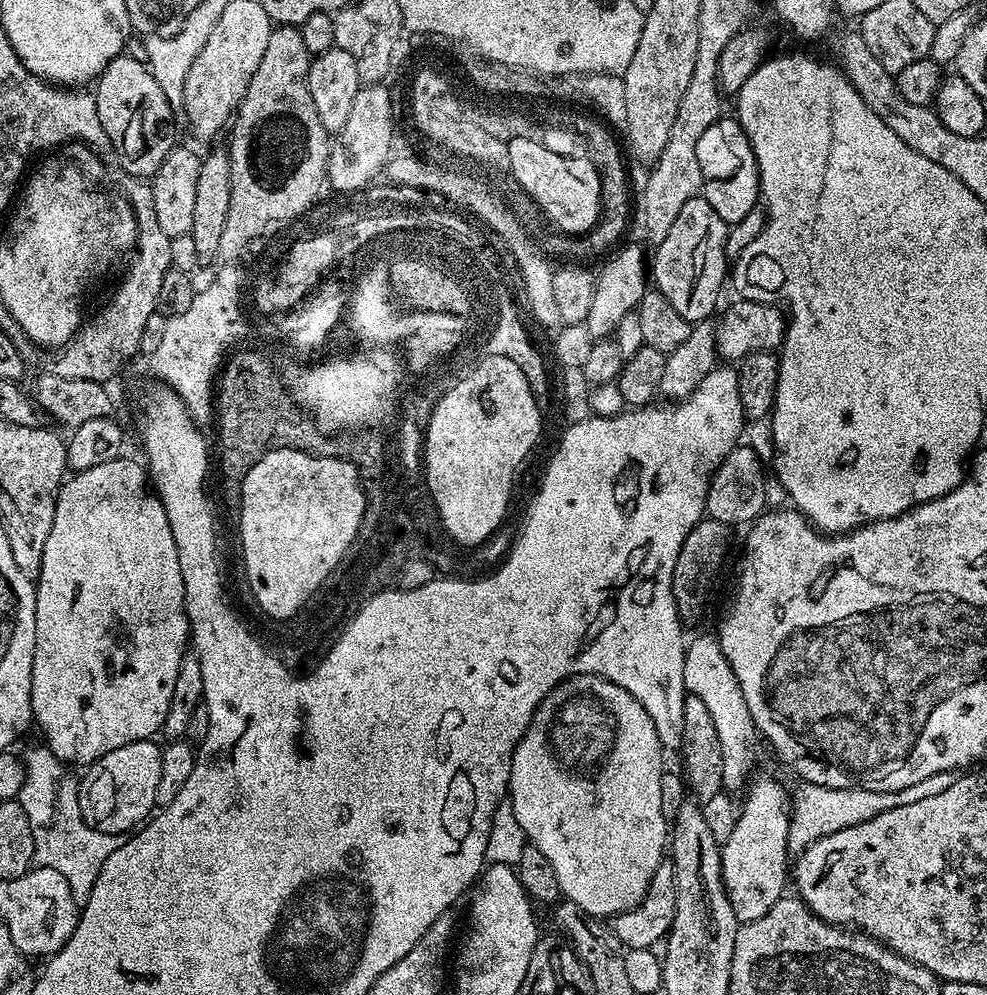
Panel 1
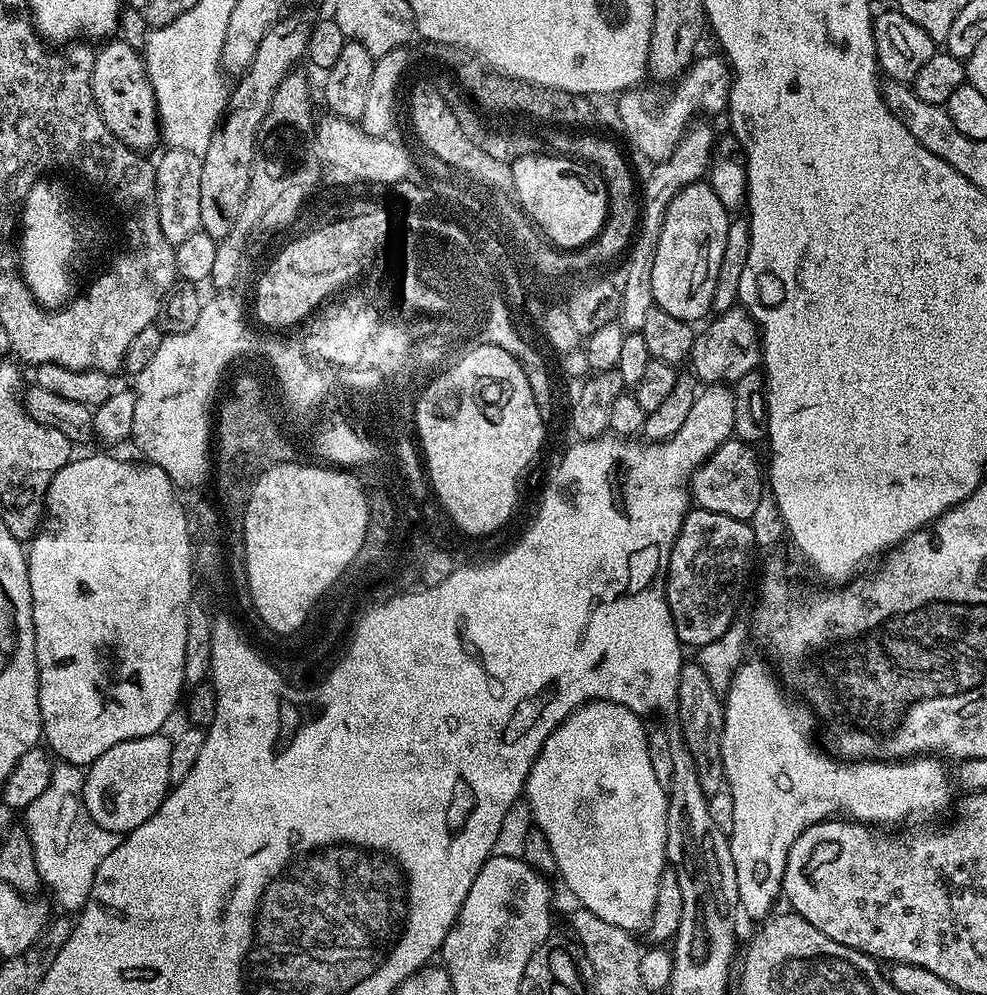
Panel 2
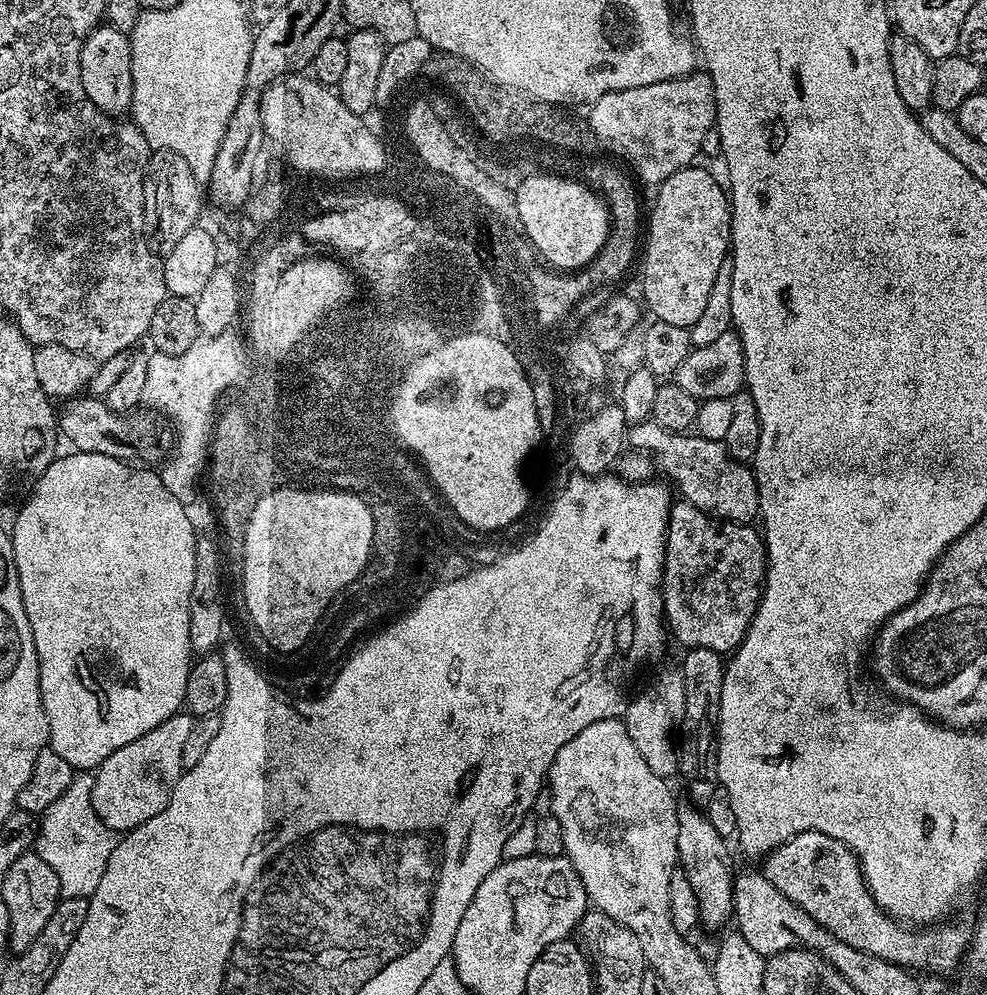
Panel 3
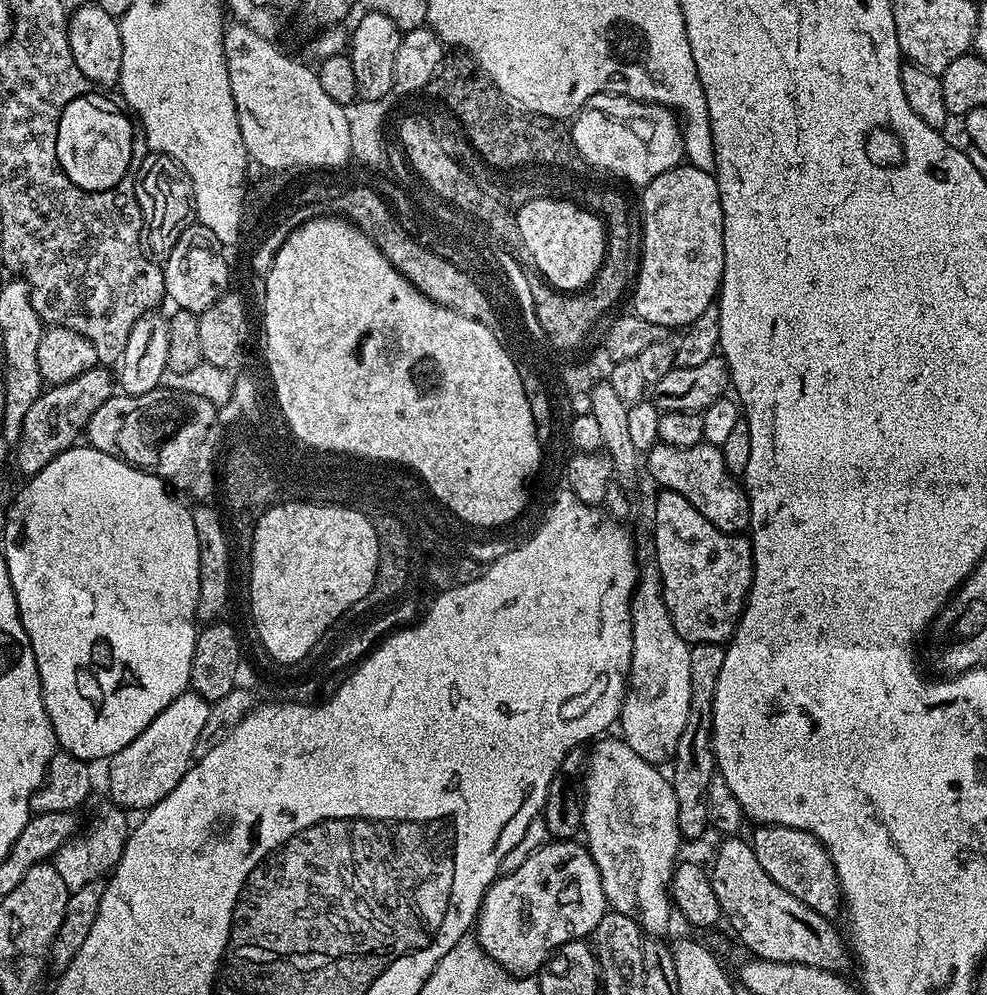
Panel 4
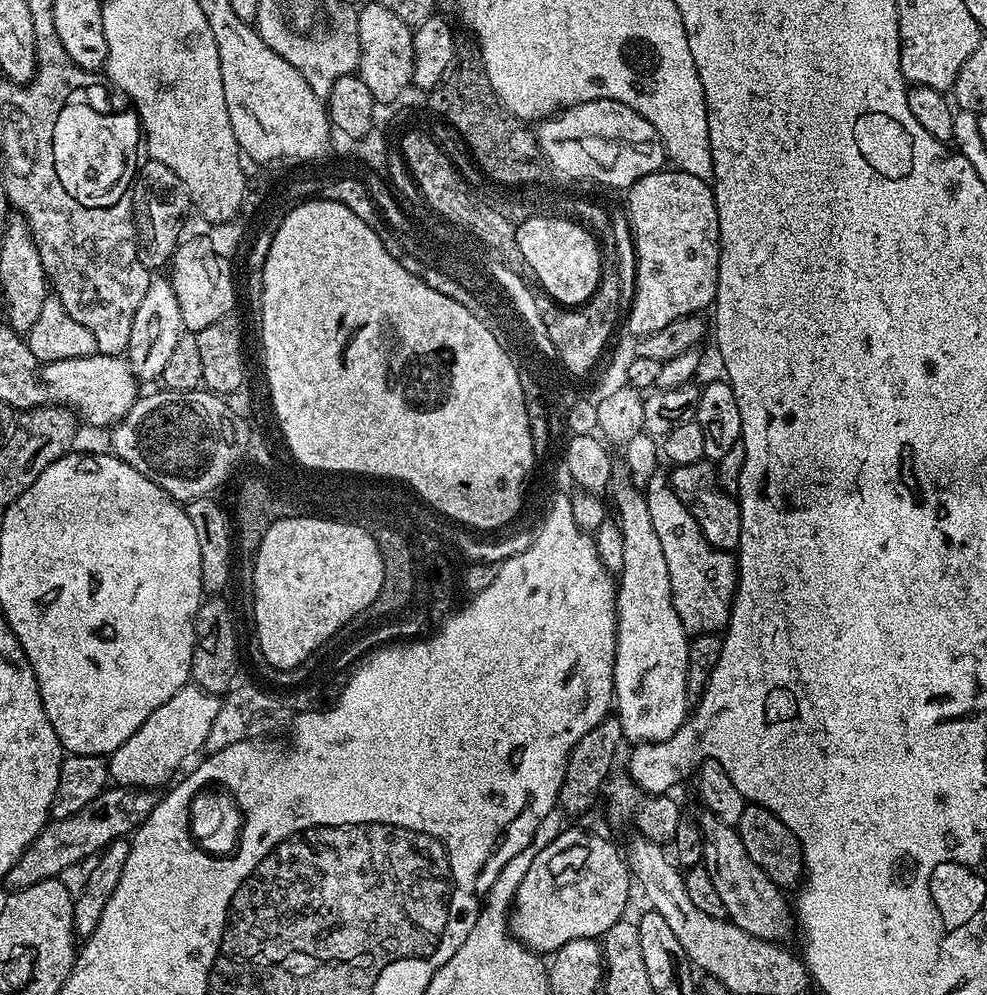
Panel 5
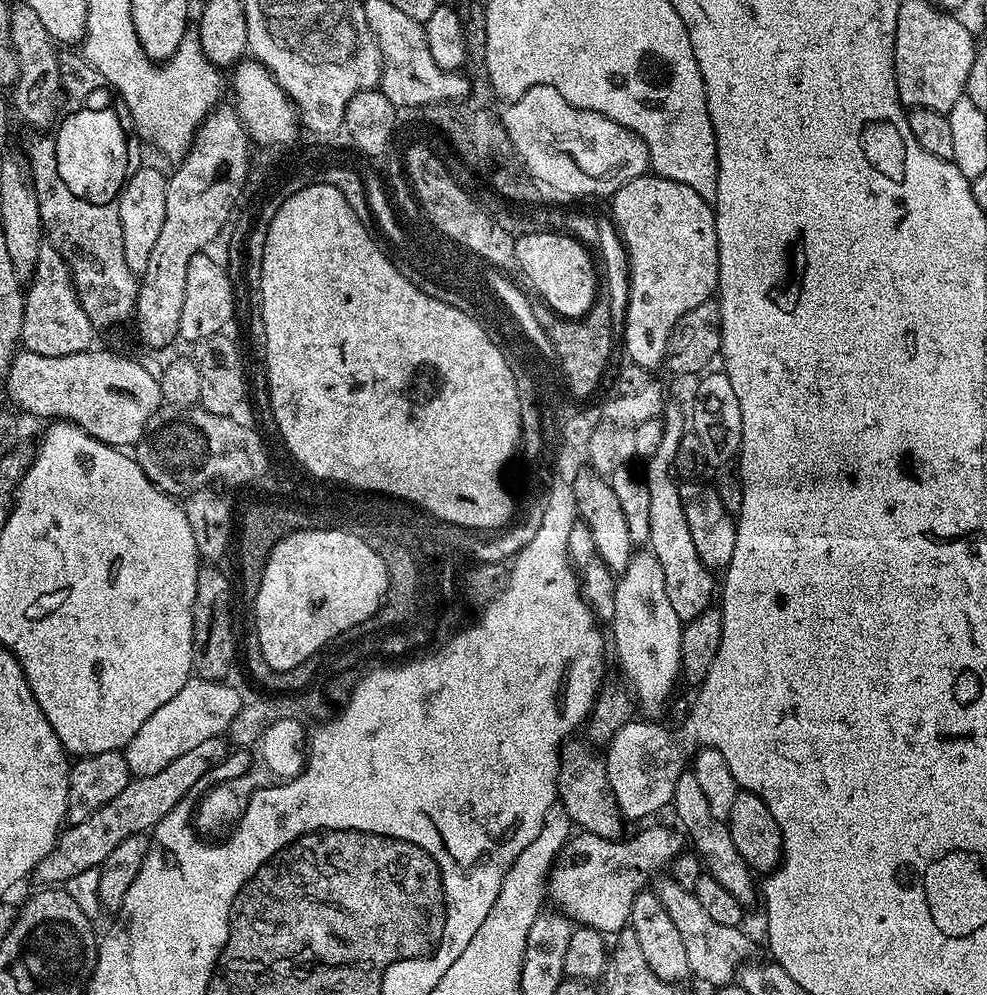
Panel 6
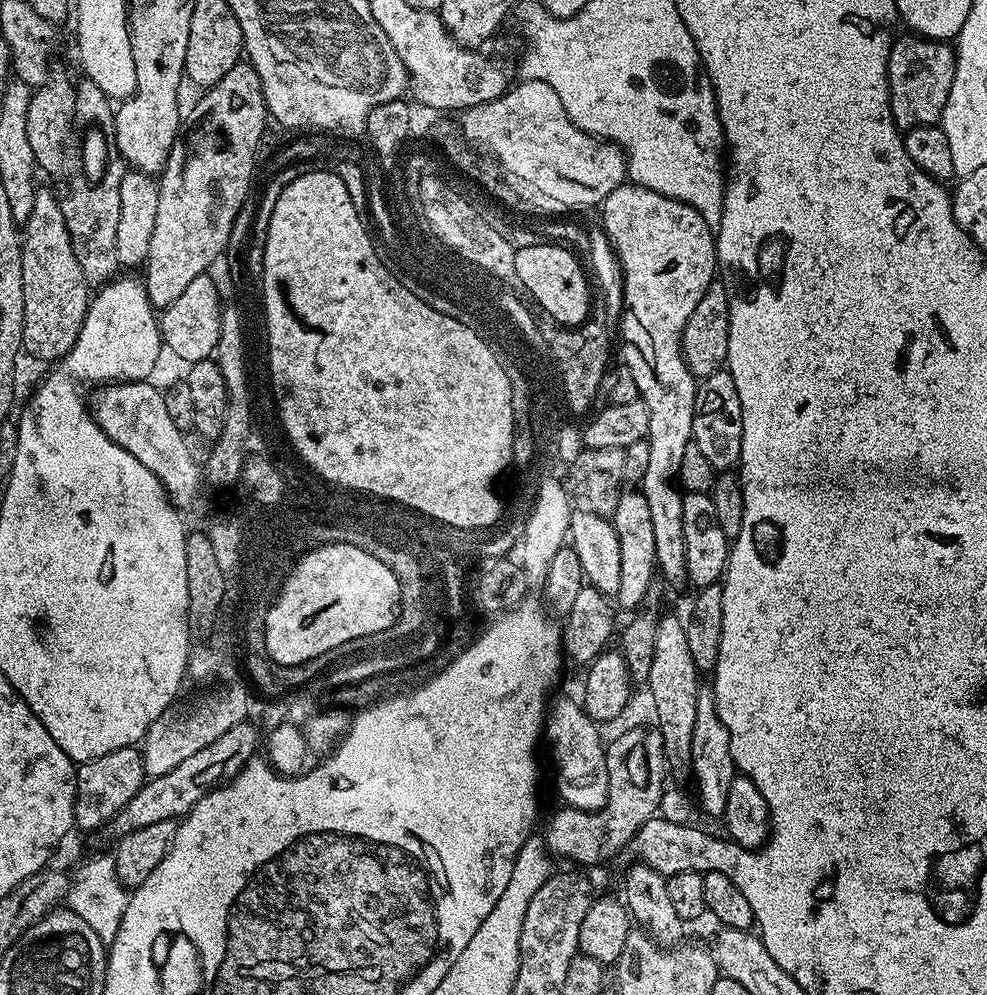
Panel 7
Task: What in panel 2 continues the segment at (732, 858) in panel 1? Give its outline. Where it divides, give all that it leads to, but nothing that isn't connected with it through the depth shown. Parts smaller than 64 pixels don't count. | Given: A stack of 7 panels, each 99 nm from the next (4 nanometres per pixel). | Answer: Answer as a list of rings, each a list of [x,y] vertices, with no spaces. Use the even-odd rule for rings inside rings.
[[[745,659],[733,674],[722,700],[724,728],[719,732],[726,791],[734,798],[734,826],[728,836],[728,845],[734,858],[734,874],[738,878],[739,911],[743,915],[745,912],[755,922],[763,921],[766,916],[764,848],[771,846],[772,836],[795,838],[821,820],[839,816],[869,826],[888,826],[884,824],[896,824],[915,812],[932,812],[948,800],[948,772],[940,765],[943,763],[931,755],[921,754],[915,758],[891,762],[845,762],[833,758],[827,751],[819,752],[803,714],[792,708],[791,702],[784,697],[785,689],[781,681],[774,675],[773,669],[761,660]]]

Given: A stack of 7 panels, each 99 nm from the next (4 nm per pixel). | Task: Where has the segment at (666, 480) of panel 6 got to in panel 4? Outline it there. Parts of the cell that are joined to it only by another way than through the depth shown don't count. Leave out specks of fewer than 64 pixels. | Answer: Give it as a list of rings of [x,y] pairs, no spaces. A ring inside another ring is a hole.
[[[657,491],[656,505],[652,508],[652,544],[656,547],[654,563],[660,571],[660,585],[664,588],[664,601],[670,610],[674,630],[688,645],[727,645],[736,632],[736,624],[744,613],[748,591],[754,574],[752,542],[747,535],[719,532],[714,522],[706,522],[686,498],[677,492]]]

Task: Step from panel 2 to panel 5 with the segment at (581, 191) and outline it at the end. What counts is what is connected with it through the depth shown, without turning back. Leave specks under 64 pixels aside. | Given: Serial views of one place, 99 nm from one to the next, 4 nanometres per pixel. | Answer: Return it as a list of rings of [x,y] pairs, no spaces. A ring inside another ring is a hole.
[[[534,218],[532,224],[524,224],[517,242],[529,273],[536,275],[539,287],[549,300],[575,306],[584,304],[594,294],[600,281],[602,257],[597,237],[589,229],[564,224],[563,218]]]

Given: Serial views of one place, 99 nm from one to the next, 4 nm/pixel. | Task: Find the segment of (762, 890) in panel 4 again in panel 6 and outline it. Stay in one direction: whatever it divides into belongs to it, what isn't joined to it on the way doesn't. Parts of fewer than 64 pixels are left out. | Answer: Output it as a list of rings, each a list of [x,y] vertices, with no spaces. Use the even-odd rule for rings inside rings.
[[[686,770],[680,774],[670,804],[676,810],[676,816],[683,826],[681,829],[688,837],[691,847],[701,855],[707,873],[717,878],[718,882],[721,882],[730,894],[738,898],[744,907],[750,908],[755,900],[757,903],[758,888],[757,885],[755,888],[752,880],[754,874],[745,860],[738,854],[734,840],[730,837],[727,823],[715,818],[714,814],[711,813],[710,802],[707,801],[706,794],[703,793],[702,786],[698,783],[695,771]]]

